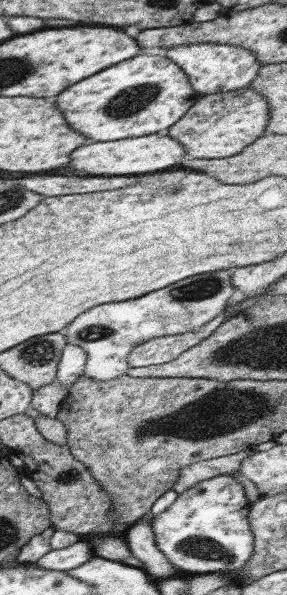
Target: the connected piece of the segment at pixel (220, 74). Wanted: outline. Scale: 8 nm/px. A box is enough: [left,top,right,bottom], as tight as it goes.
[164,43,263,95]

